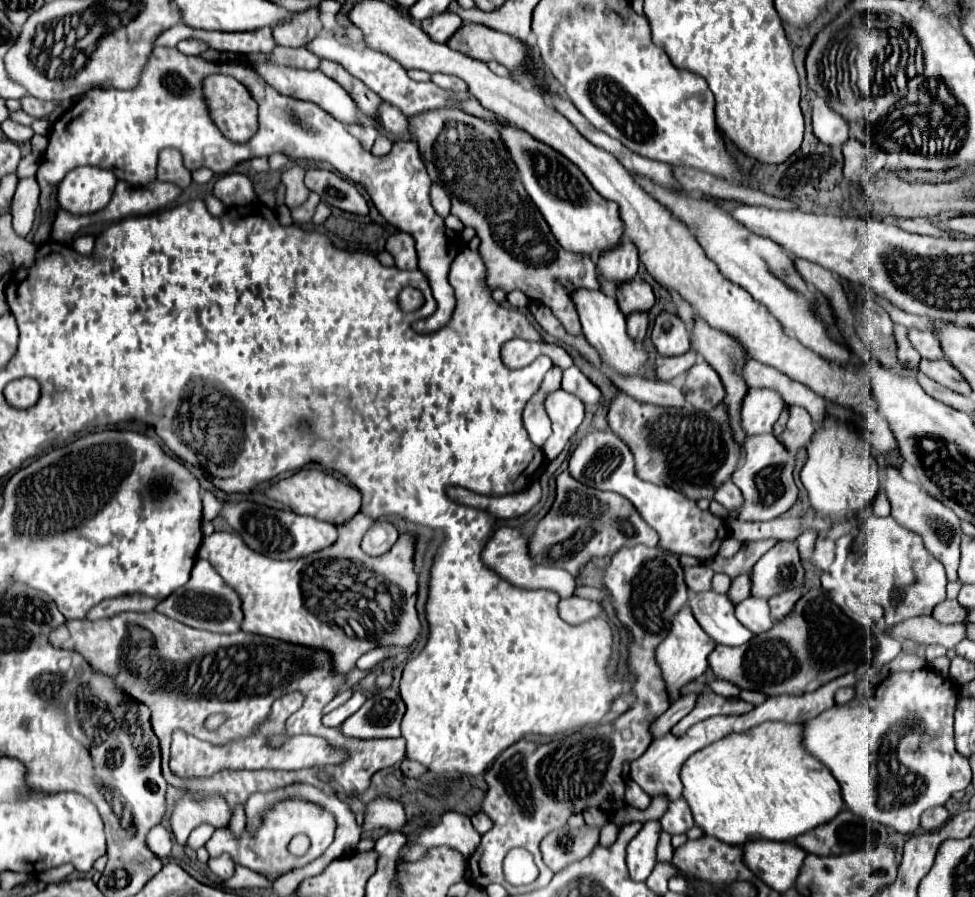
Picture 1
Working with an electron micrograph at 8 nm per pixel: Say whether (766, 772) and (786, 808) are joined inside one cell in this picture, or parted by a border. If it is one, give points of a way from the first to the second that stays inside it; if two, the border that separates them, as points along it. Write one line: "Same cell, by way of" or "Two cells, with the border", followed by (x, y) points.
Same cell, by way of (780, 795), (785, 808)

